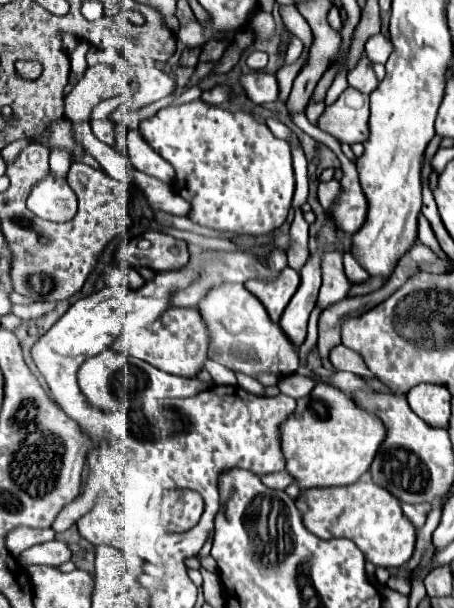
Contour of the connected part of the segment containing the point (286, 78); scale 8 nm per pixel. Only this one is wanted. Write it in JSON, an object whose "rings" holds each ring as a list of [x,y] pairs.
{"rings":[[[304,50],[301,56],[291,65],[283,66],[276,72],[277,81],[279,83],[279,99],[278,101],[286,102],[292,89],[293,81],[306,63],[309,51]]]}

